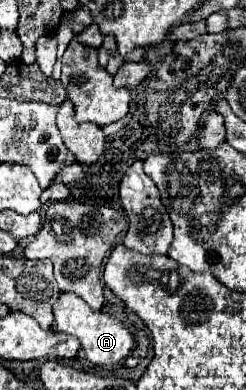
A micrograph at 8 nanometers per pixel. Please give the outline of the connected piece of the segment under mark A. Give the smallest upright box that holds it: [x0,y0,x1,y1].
[54,292,134,364]

